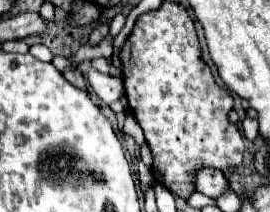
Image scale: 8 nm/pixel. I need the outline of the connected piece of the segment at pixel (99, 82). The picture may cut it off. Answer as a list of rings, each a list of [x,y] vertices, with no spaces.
[[[89,67],[87,71],[87,81],[93,87],[93,91],[99,95],[99,99],[107,105],[111,105],[113,101],[119,101],[125,93],[123,89],[123,81],[119,77],[111,77],[97,71],[95,67]]]

